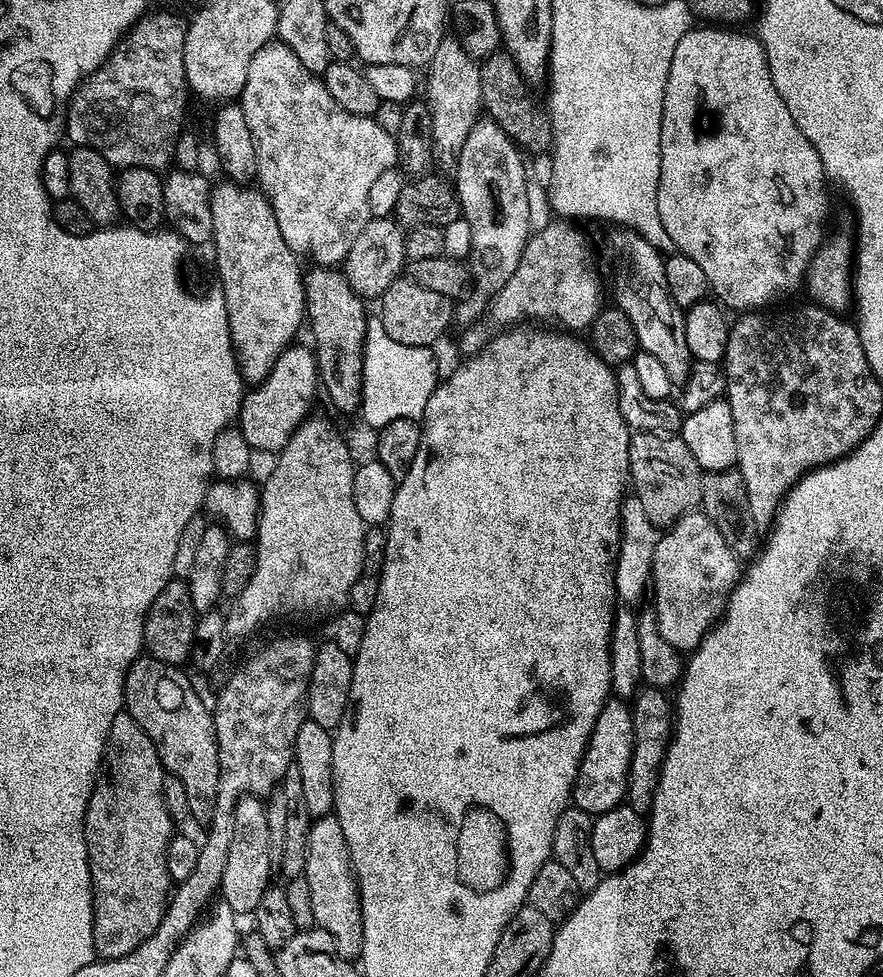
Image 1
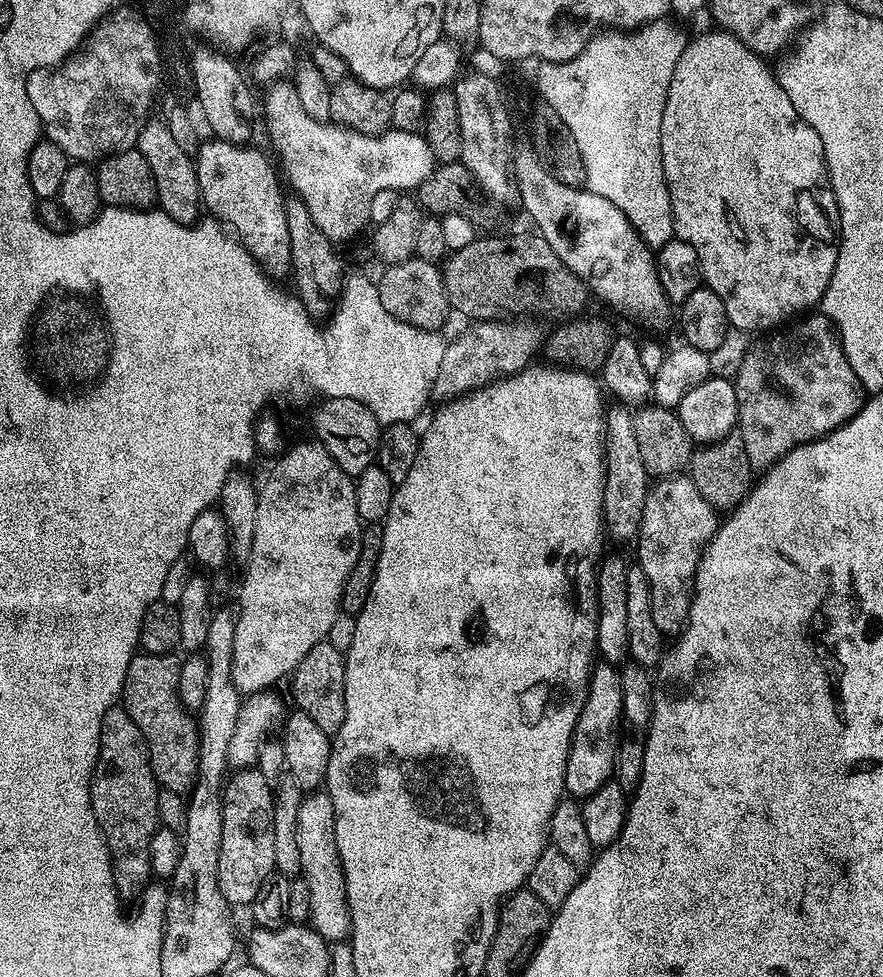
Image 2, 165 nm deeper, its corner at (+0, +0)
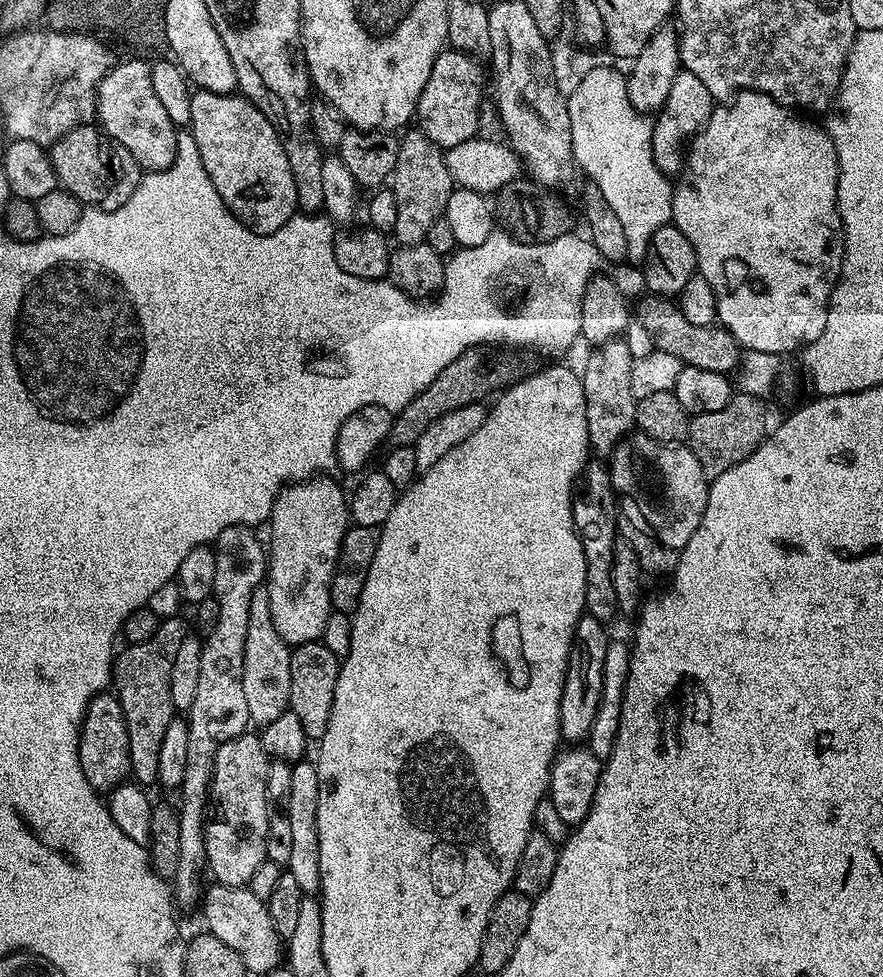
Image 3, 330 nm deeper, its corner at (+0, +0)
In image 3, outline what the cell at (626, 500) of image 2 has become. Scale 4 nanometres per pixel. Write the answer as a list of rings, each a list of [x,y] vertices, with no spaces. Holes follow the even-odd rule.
[[[622,338],[608,340],[593,349],[580,376],[586,398],[588,442],[591,451],[597,457],[608,458],[615,448],[621,447],[625,437],[636,428],[637,400],[630,390],[630,370],[633,359],[630,350],[626,350],[626,342]]]

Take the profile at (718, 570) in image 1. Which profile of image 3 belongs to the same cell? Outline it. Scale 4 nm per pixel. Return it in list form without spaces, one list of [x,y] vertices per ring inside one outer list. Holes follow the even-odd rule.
[[[643,434],[633,435],[627,444],[615,448],[610,457],[612,485],[616,491],[618,512],[623,523],[624,520],[628,523],[625,528],[623,525],[622,536],[638,554],[638,562],[645,573],[664,572],[668,574],[680,561],[682,550],[686,542],[690,542],[694,530],[698,530],[698,522],[702,522],[702,514],[706,510],[708,501],[710,480],[704,475],[698,458],[694,458],[691,448],[687,446],[663,444]]]

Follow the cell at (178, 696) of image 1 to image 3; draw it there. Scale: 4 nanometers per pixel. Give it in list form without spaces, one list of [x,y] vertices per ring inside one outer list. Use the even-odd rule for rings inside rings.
[[[171,616],[168,620],[161,620],[154,638],[146,638],[146,642],[128,644],[125,652],[121,651],[114,660],[114,692],[120,697],[122,714],[126,722],[126,730],[130,738],[130,776],[136,784],[141,786],[155,785],[158,776],[158,754],[165,737],[166,726],[174,717],[172,699],[170,698],[170,670],[174,658],[178,654],[178,646],[182,646],[184,639],[190,634],[190,628],[180,616]]]

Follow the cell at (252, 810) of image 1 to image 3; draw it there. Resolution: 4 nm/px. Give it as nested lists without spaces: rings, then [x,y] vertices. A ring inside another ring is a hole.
[[[245,734],[226,742],[214,758],[210,789],[214,811],[204,825],[204,858],[207,871],[212,871],[211,879],[215,883],[245,887],[250,878],[254,878],[254,870],[258,870],[258,866],[268,859],[269,767],[270,758],[256,734]]]

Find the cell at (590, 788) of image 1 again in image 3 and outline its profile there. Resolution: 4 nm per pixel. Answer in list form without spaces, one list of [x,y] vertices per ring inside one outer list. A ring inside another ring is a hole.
[[[585,614],[574,630],[560,703],[560,734],[568,742],[587,741],[588,731],[594,726],[598,714],[598,702],[602,698],[602,666],[606,662],[610,639],[610,633],[604,628],[607,628],[605,621]]]

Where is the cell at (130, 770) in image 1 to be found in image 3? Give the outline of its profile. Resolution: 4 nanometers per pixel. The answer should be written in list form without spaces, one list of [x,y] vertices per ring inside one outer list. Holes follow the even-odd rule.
[[[111,691],[99,692],[88,703],[84,725],[80,727],[78,762],[82,762],[82,774],[86,774],[86,782],[90,782],[90,786],[98,794],[108,794],[129,779],[132,767],[130,738],[122,714],[120,697]]]

